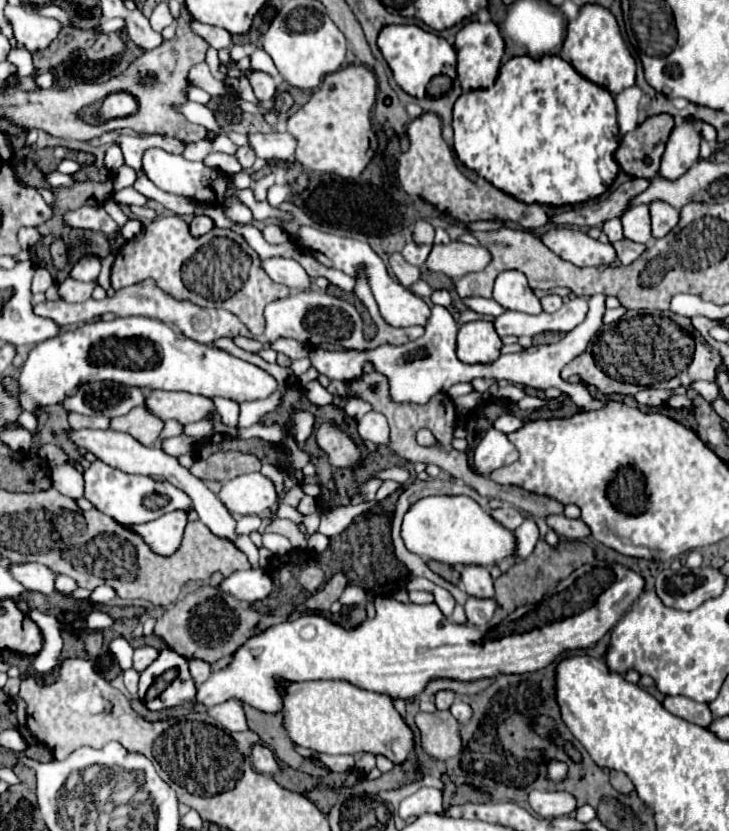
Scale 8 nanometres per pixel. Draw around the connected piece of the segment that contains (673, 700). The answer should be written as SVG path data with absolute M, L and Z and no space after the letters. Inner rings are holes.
M667 695L661 701L661 705L669 713L673 713L673 715L677 715L677 717L689 721L689 723L701 725L701 727L707 727L713 721L713 715L709 711L709 705L707 703L697 703L697 701L689 699L689 697L681 697L681 695L671 697L671 695Z

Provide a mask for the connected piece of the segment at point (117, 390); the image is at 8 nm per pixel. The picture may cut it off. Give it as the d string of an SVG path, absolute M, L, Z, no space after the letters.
M99 381L81 385L73 397L65 399L65 409L81 415L117 417L141 405L141 399L145 399L145 395L139 387L125 387L113 381Z

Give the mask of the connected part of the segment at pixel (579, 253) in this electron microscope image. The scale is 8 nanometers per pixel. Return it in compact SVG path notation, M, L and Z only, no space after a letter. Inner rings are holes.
M553 227L541 239L553 253L557 253L565 261L571 261L577 267L605 267L617 261L611 243L591 239L583 231Z

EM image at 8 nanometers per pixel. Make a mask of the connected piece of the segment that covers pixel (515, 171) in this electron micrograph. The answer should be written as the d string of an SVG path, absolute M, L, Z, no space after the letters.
M529 55L511 57L501 65L491 87L467 91L455 101L453 133L453 149L459 159L469 169L491 181L497 189L521 199L523 203L553 207L579 205L605 193L619 171L619 165L613 159L621 139L613 95L581 77L573 65L559 55L543 55L541 59Z

